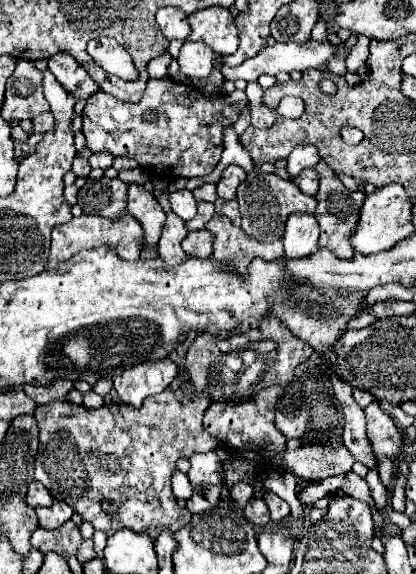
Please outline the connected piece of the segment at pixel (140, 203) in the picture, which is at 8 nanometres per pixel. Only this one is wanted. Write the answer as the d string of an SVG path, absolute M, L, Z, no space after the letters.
M132 183L128 187L128 211L140 221L146 229L146 245L156 245L166 221L166 213L152 193L148 193L142 185Z

